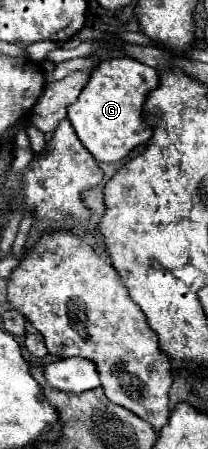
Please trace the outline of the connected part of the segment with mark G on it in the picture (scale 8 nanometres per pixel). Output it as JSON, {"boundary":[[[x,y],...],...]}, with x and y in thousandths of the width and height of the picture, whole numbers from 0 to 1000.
{"boundary":[[[615,125],[500,134],[433,165],[385,218],[327,236],[327,267],[462,361],[567,361],[663,321],[721,312],[731,285],[692,272],[683,245],[712,205],[760,196],[760,187],[769,169],[740,151]]]}

